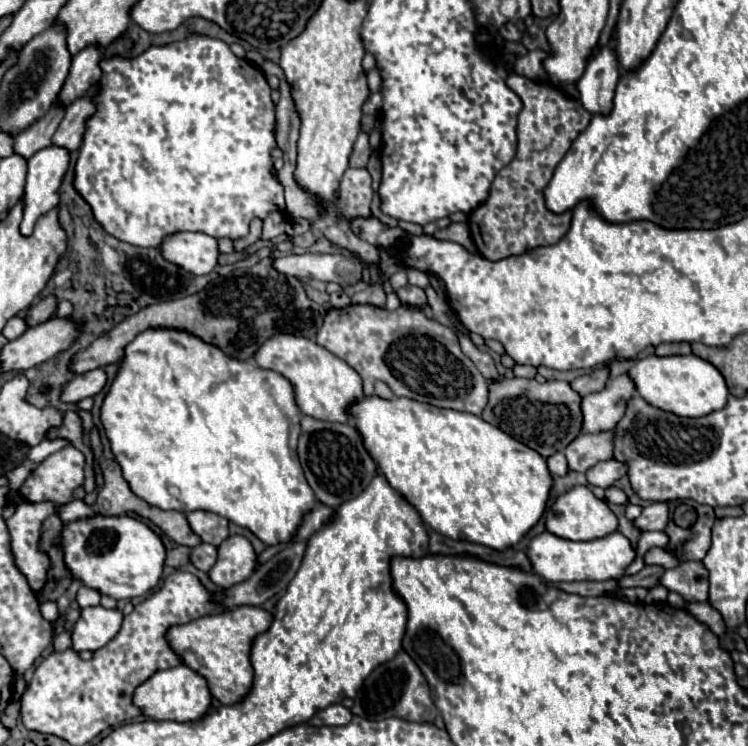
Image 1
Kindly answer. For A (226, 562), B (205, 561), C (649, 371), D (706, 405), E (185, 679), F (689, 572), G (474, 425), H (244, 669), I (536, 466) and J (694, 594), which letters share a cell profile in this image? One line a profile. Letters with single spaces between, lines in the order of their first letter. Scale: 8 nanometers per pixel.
A
B
C D
E
F J
G I
H

